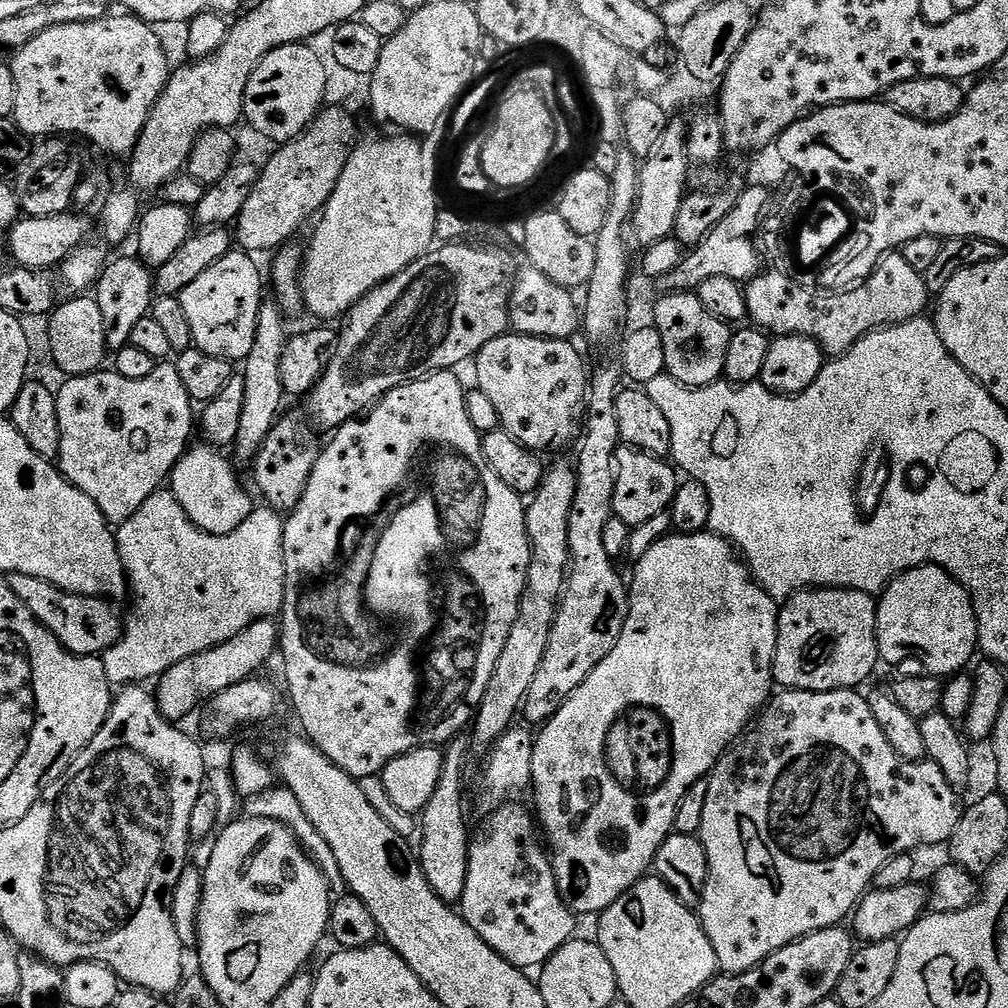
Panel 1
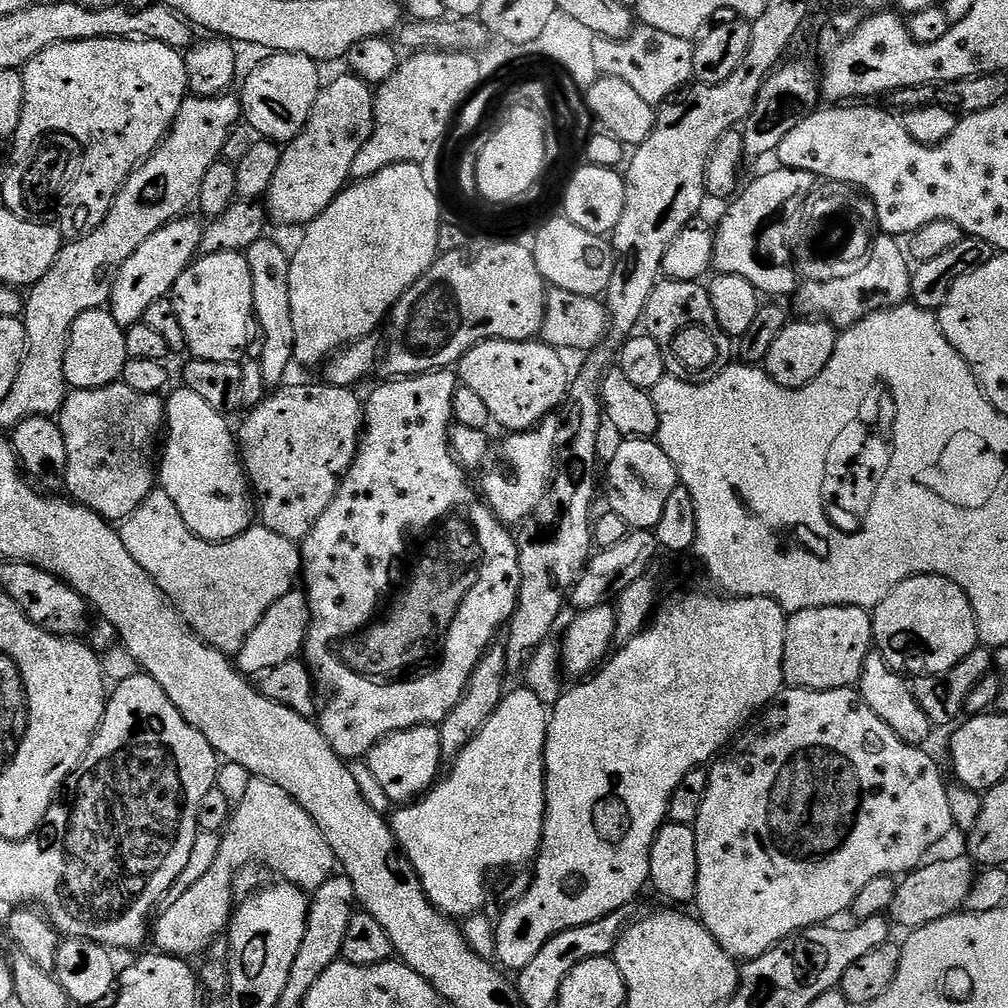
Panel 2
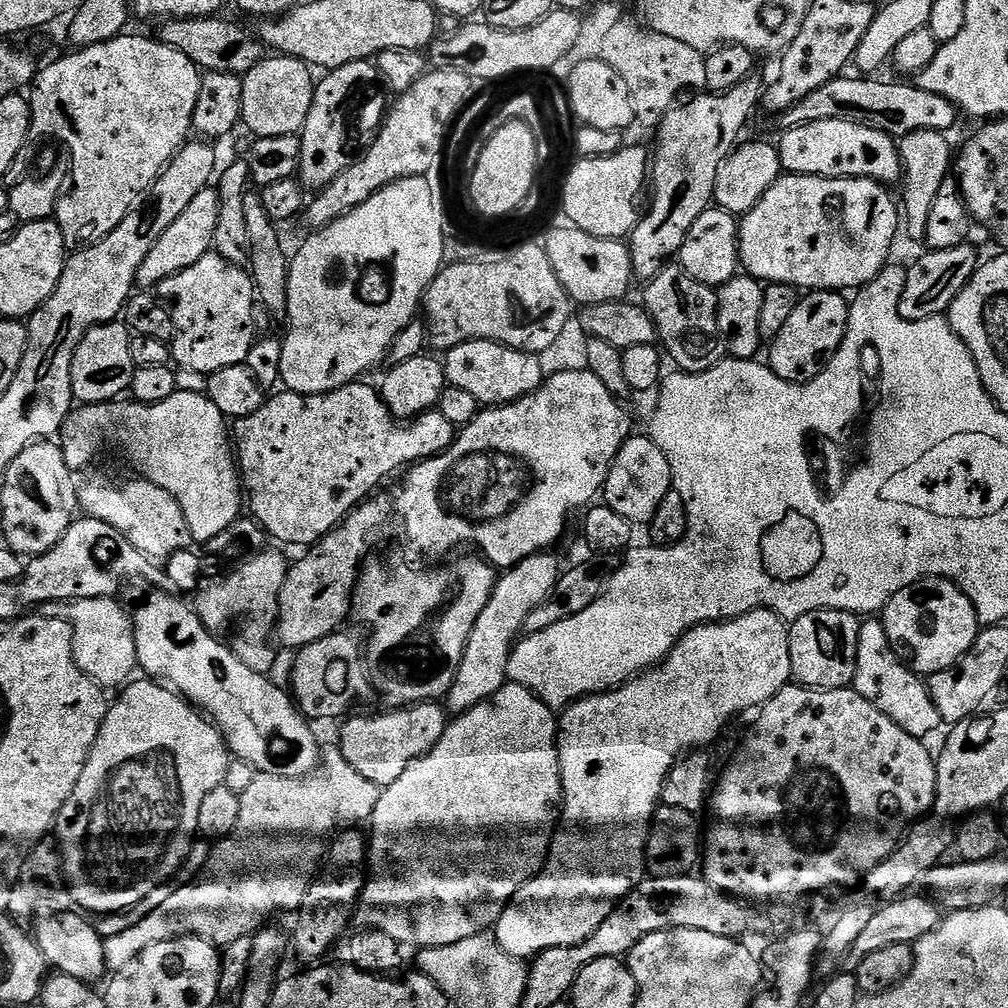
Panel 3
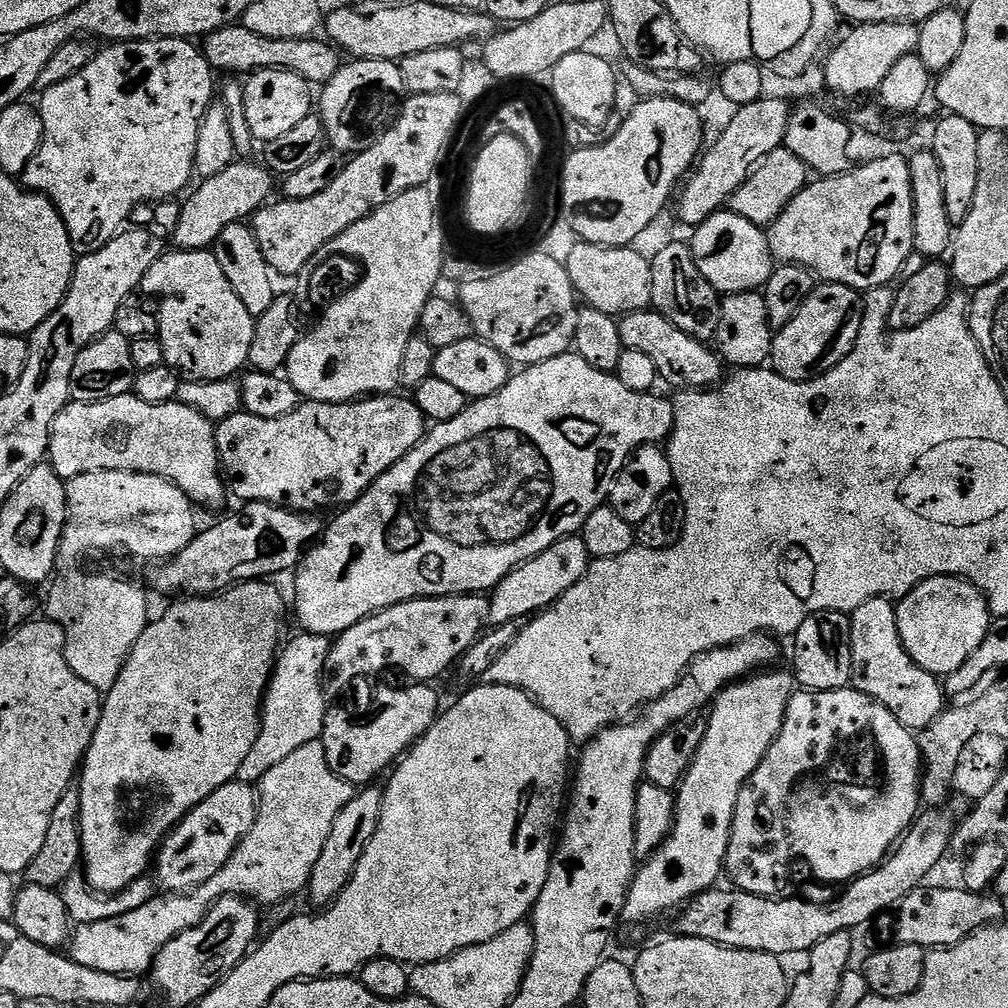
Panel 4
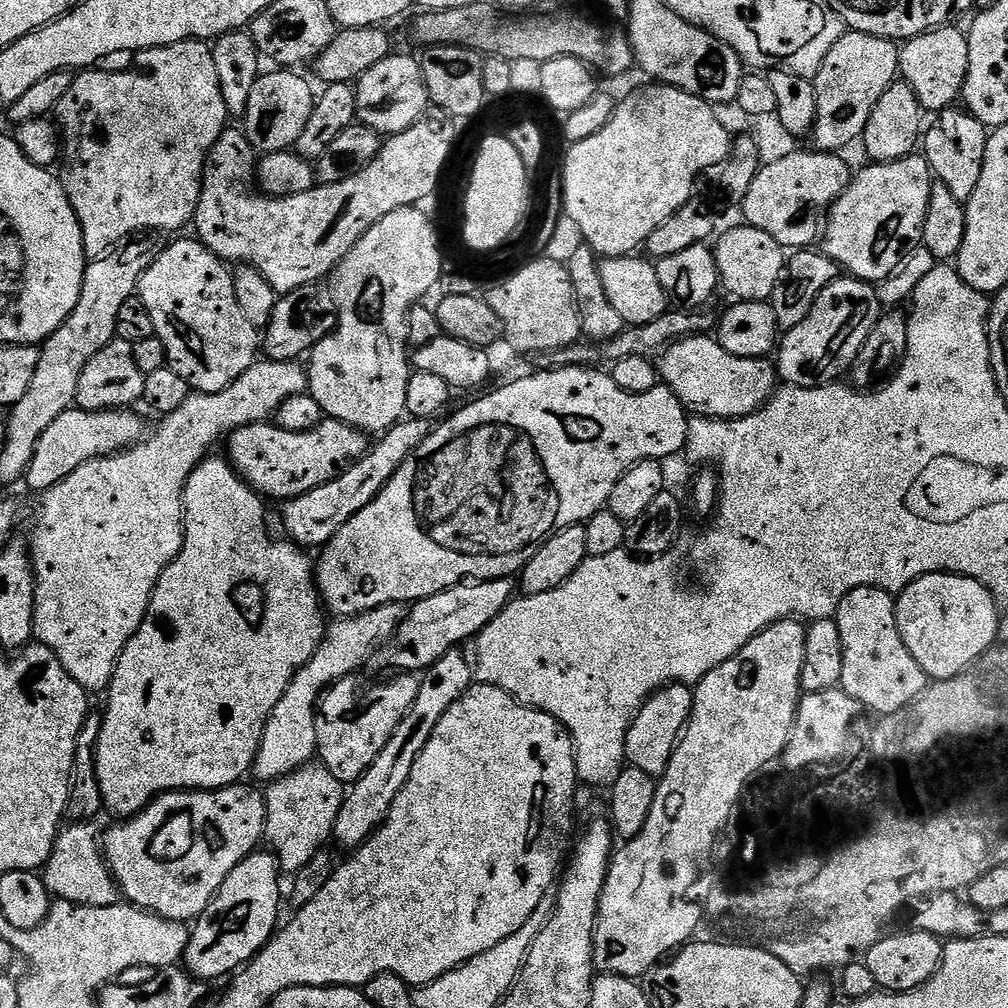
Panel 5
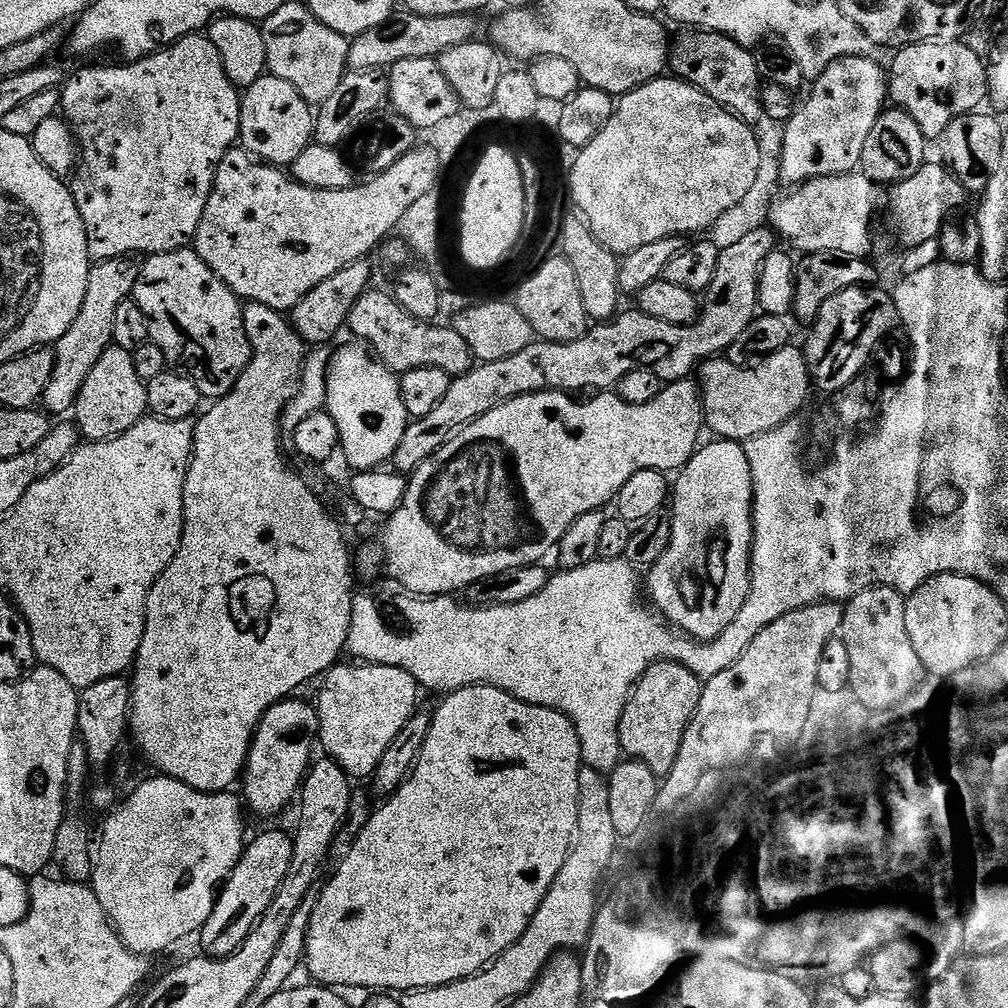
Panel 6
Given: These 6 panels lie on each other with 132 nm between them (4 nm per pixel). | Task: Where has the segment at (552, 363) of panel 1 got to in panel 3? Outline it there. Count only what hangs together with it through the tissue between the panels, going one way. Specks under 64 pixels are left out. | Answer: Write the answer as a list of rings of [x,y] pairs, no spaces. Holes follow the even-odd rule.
[[[467,340],[447,349],[445,356],[448,356],[442,360],[445,381],[453,388],[474,394],[481,406],[512,404],[530,395],[546,379],[539,355],[508,348],[504,344],[497,344],[495,340]]]

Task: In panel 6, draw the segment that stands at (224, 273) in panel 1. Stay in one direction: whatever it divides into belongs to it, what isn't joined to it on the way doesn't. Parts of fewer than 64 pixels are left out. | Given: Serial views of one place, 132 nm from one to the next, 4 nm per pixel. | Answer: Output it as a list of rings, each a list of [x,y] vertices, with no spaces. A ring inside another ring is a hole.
[[[191,247],[158,252],[145,260],[148,261],[140,264],[131,299],[142,306],[142,314],[146,314],[150,321],[151,343],[158,345],[169,365],[183,369],[194,386],[198,386],[201,397],[219,398],[228,395],[239,382],[240,375],[248,371],[248,363],[254,355],[254,349],[248,341],[246,312],[240,297],[232,293],[230,286],[226,286],[226,282],[222,282],[222,278],[218,278],[218,274],[214,274],[214,270],[210,270],[210,266],[206,266],[206,262],[202,262],[200,255]]]

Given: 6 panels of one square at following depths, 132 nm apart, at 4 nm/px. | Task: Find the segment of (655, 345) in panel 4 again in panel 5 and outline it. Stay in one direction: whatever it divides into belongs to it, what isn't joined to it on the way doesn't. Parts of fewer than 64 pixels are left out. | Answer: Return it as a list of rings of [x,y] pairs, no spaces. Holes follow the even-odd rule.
[[[708,334],[685,336],[668,345],[658,356],[659,379],[693,417],[737,420],[764,407],[778,388],[778,373],[768,358],[738,358]]]

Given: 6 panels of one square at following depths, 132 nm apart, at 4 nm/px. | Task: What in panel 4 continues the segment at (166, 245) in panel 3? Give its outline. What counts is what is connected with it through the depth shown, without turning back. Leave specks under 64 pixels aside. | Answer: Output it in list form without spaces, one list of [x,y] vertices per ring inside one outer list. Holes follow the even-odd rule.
[[[233,162],[226,170],[201,179],[199,181],[200,185],[198,185],[199,183],[195,185],[195,188],[197,187],[196,193],[188,201],[183,201],[180,217],[174,229],[174,235],[176,235],[175,247],[177,249],[186,252],[211,249],[215,245],[216,239],[224,235],[225,228],[231,228],[247,221],[249,217],[259,212],[261,208],[269,203],[268,195],[272,192],[273,173],[269,172],[263,163],[248,163],[252,162]]]

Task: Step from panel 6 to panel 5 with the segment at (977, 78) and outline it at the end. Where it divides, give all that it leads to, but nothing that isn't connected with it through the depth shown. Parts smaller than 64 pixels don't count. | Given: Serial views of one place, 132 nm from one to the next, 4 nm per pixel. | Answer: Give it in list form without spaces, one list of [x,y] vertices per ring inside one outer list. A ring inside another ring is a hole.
[[[952,27],[935,28],[933,32],[927,32],[907,41],[900,48],[899,75],[902,77],[903,83],[910,85],[914,90],[921,109],[928,114],[939,114],[951,109],[955,105],[952,103],[955,100],[957,103],[961,99],[964,83],[968,78],[968,37],[963,31],[959,32],[958,29]]]

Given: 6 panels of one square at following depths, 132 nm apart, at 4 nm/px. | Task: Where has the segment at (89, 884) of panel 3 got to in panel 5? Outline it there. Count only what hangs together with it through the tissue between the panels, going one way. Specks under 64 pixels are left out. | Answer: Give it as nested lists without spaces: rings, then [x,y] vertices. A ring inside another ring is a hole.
[[[205,458],[200,461],[195,470],[192,471],[191,478],[186,482],[184,487],[184,548],[170,562],[170,566],[166,572],[160,575],[158,587],[152,591],[152,607],[146,614],[144,626],[136,631],[136,636],[130,638],[128,647],[125,652],[120,655],[118,667],[112,675],[110,685],[110,693],[112,692],[112,708],[103,709],[104,730],[102,739],[96,743],[96,773],[98,774],[98,786],[104,790],[104,806],[110,813],[113,812],[116,818],[127,818],[129,816],[137,816],[147,804],[152,803],[157,796],[164,795],[169,790],[215,790],[217,788],[228,788],[232,784],[241,783],[245,779],[244,775],[252,772],[252,763],[256,761],[256,749],[262,742],[262,734],[264,733],[264,723],[270,718],[272,708],[278,706],[278,702],[282,698],[282,694],[286,694],[288,684],[296,677],[296,672],[302,670],[302,666],[306,666],[306,662],[310,662],[312,654],[318,650],[322,639],[322,624],[320,628],[320,612],[322,613],[322,601],[320,598],[319,588],[314,586],[314,560],[311,555],[306,554],[305,549],[299,546],[290,546],[287,539],[281,540],[264,540],[264,504],[263,499],[258,498],[257,493],[251,491],[247,484],[243,483],[239,476],[234,474],[234,469],[227,459],[212,460],[213,458]]]

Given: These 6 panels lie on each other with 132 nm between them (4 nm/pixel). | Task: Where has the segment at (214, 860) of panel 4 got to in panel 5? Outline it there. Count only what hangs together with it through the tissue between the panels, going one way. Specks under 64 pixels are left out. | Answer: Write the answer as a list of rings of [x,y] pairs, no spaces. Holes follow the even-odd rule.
[[[248,782],[215,790],[169,790],[147,804],[137,816],[116,822],[108,833],[103,833],[102,851],[123,899],[153,916],[181,922],[195,921],[208,909],[209,902],[216,896],[222,882],[226,882],[230,870],[261,847],[265,839],[264,797],[261,789],[259,792],[251,788]]]

